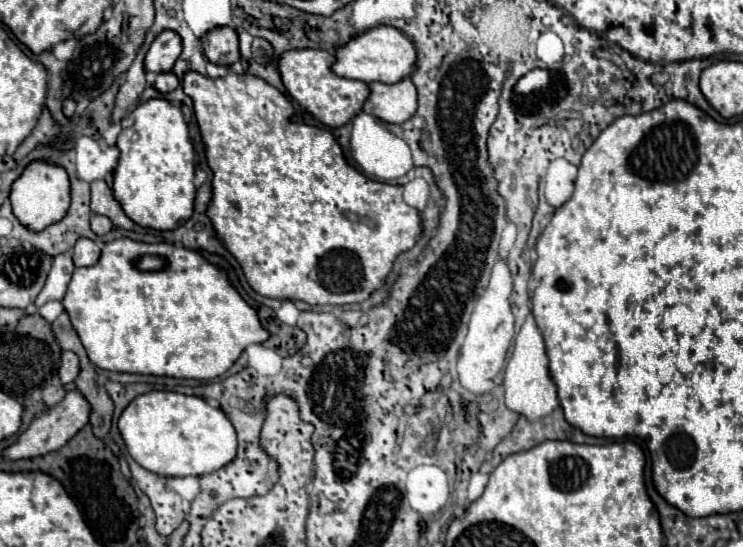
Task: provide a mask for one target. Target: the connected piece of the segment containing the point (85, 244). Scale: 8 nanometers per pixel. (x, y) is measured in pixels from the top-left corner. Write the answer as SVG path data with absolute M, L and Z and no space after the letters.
M79 238L73 248L73 264L75 266L93 266L99 258L101 246L89 238Z

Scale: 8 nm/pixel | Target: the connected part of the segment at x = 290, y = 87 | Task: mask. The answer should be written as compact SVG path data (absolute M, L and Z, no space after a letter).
M287 50L279 56L279 74L283 80L285 90L289 92L289 98L299 106L301 112L311 114L321 124L339 128L351 120L351 116L359 114L363 108L363 100L367 100L367 84L359 80L347 80L331 72L333 54L325 50Z

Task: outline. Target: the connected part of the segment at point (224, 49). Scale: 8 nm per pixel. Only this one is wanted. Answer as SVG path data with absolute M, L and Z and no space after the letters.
M231 26L213 28L205 36L201 36L203 52L209 62L219 66L229 66L239 60L239 40L237 32Z

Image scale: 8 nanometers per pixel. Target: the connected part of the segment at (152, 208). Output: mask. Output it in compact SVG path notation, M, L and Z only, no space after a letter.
M167 100L141 102L121 120L123 132L117 138L121 152L113 178L113 196L123 212L143 228L175 230L193 214L195 166L189 128L179 108Z

